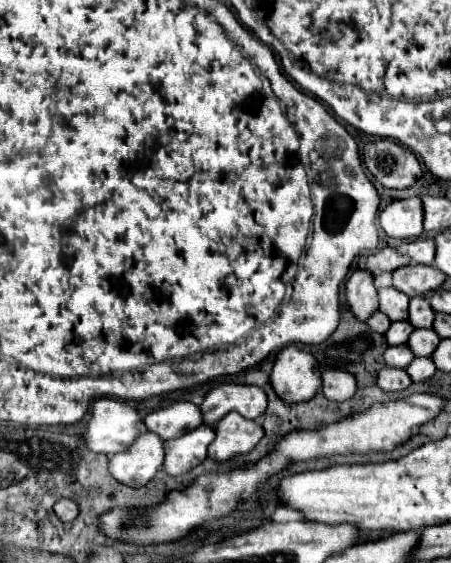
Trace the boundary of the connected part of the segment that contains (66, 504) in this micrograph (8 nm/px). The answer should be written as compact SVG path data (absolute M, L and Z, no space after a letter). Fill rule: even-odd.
M60 499L56 505L54 505L54 513L58 515L60 521L68 523L68 521L74 521L76 515L78 515L78 505L70 499Z

